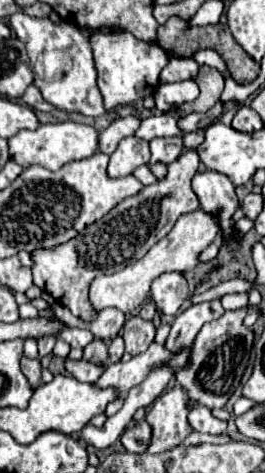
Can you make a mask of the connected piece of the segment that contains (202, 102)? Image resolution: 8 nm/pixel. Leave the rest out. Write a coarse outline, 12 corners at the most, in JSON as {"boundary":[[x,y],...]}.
{"boundary":[[202,65],[194,80],[201,95],[179,117],[209,111],[223,93],[223,75]]}

